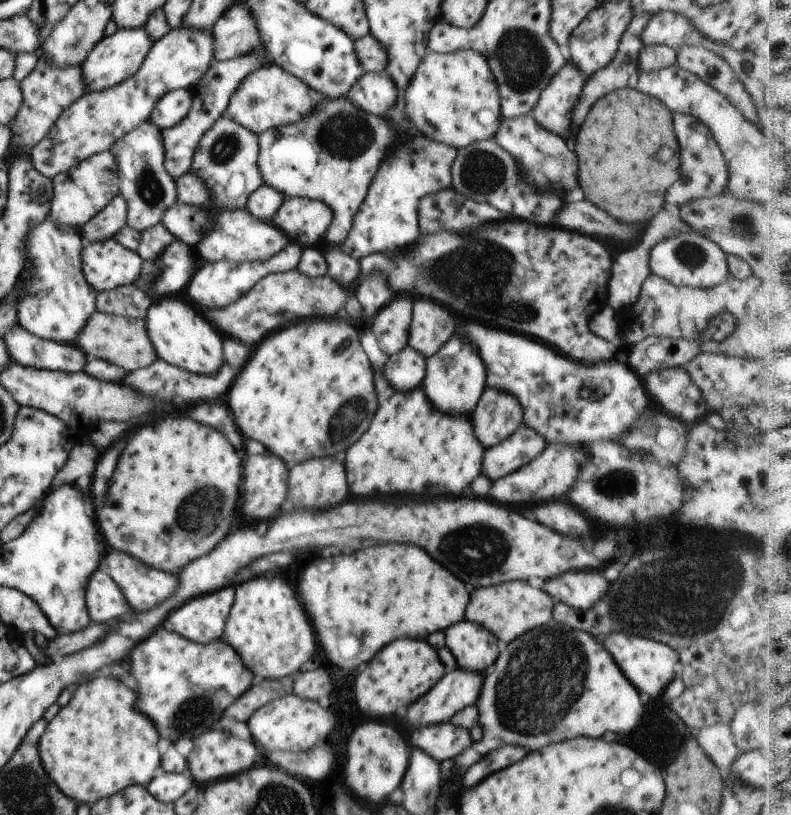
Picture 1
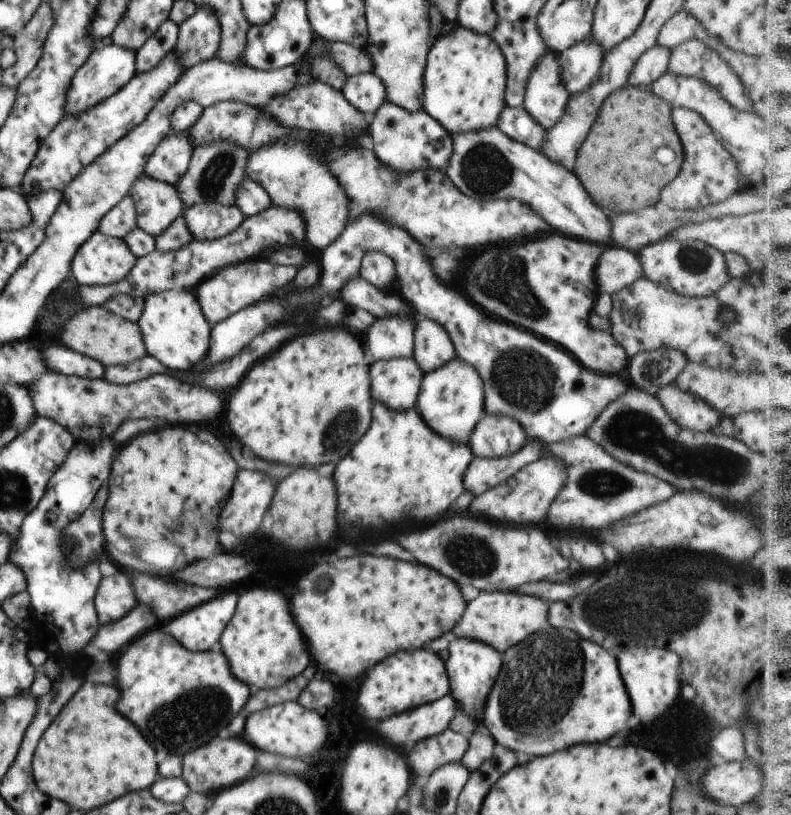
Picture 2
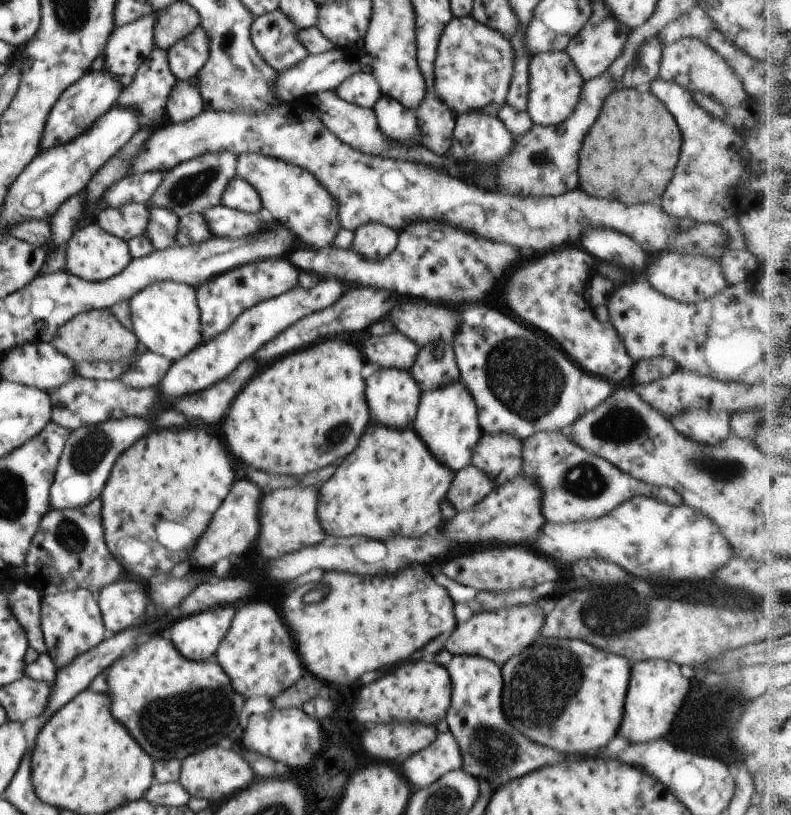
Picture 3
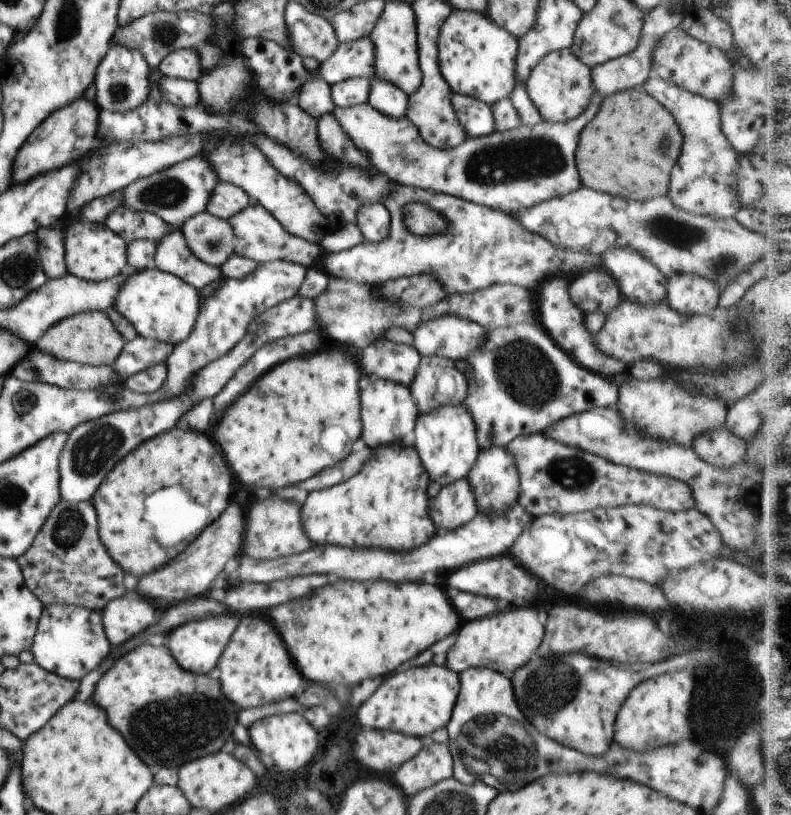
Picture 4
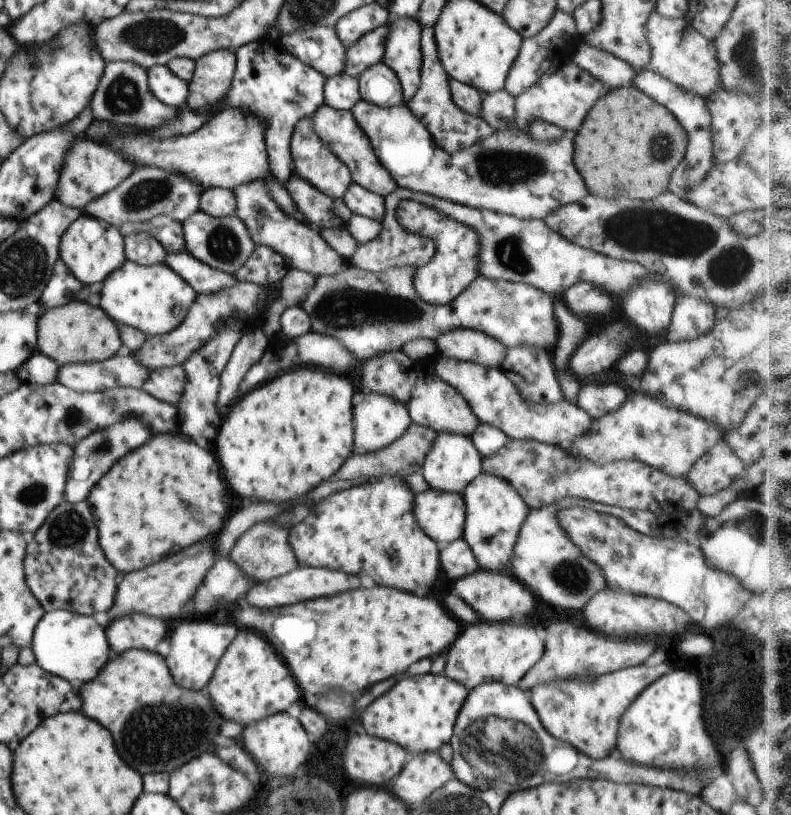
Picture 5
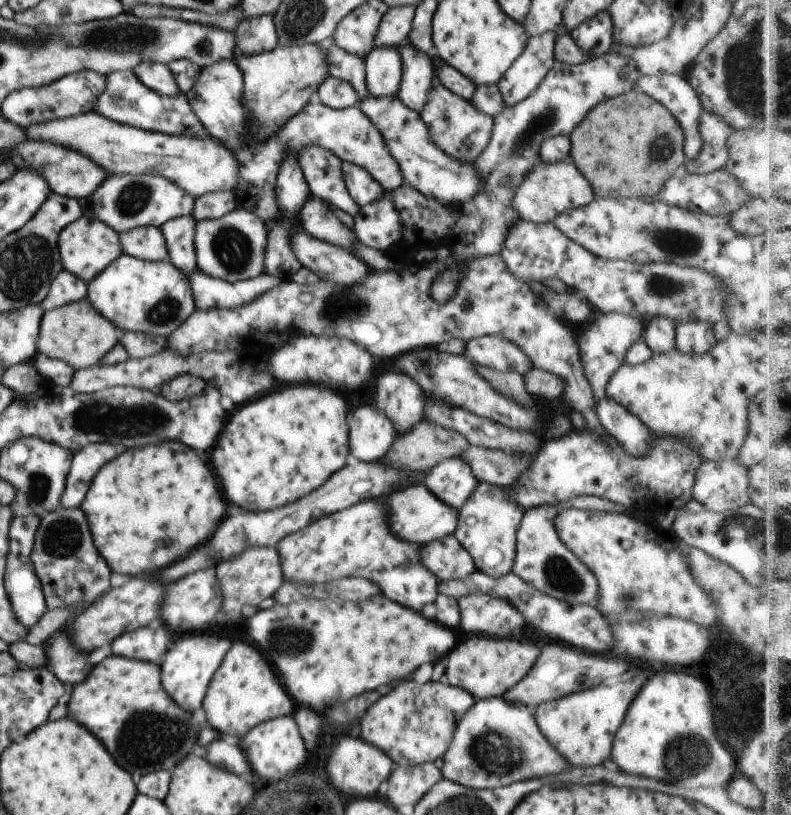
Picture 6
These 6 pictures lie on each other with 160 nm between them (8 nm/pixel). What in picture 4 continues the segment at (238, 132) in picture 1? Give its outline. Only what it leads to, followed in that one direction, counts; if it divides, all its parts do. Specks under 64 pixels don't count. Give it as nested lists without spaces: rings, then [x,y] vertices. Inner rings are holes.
[[[202,156],[189,158],[163,171],[138,179],[135,183],[130,183],[122,190],[122,207],[155,214],[167,222],[170,227],[180,229],[186,219],[207,210],[208,201],[218,182],[220,181],[214,169],[206,159]]]

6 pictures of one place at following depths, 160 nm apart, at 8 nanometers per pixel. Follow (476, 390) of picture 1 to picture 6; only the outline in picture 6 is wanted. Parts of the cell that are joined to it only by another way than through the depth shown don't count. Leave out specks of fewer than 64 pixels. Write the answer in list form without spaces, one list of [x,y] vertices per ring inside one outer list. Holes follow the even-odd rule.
[[[460,457],[443,460],[432,467],[424,479],[432,494],[458,512],[478,483],[471,468]]]

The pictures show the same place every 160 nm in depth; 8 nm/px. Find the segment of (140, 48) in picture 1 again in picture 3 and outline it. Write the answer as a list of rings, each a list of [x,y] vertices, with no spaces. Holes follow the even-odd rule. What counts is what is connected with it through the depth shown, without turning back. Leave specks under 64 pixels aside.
[[[104,68],[100,72],[88,70],[84,76],[80,77],[80,80],[71,84],[54,103],[47,116],[47,123],[40,141],[40,152],[69,143],[77,136],[84,134],[105,112],[114,106],[123,88],[117,78]]]

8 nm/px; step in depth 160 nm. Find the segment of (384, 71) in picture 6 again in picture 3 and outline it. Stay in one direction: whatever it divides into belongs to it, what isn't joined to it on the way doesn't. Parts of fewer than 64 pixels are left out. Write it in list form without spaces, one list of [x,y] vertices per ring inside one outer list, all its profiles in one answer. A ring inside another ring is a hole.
[[[380,95],[373,106],[378,126],[391,141],[410,141],[422,145],[420,129],[413,110],[388,95]]]

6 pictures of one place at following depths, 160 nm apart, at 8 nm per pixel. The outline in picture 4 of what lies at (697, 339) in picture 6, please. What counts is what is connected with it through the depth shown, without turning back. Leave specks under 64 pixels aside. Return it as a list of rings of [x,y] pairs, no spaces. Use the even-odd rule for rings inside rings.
[[[677,274],[667,279],[667,305],[684,315],[705,315],[716,308],[721,288],[712,281],[691,274]]]

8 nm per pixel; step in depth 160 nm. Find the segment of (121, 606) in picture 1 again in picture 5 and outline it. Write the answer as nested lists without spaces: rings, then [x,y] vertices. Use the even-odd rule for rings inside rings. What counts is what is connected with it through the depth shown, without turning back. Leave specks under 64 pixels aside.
[[[132,612],[110,621],[105,627],[109,648],[120,655],[131,649],[155,652],[156,645],[167,638],[168,630],[162,619]]]

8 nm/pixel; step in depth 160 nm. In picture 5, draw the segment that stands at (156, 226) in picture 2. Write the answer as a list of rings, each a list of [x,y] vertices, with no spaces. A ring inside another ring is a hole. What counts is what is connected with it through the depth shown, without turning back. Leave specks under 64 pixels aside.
[[[186,250],[180,253],[168,253],[164,263],[172,268],[197,295],[218,293],[238,283],[234,275],[216,271],[193,258]]]

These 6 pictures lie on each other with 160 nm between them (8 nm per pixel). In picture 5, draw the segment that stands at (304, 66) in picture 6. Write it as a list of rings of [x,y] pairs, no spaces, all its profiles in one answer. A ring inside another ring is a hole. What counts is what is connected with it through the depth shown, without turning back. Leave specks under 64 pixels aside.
[[[228,108],[228,110],[222,110],[220,114],[215,114],[210,122],[203,124],[202,128],[188,136],[174,136],[168,140],[158,140],[158,138],[146,140],[130,132],[124,138],[110,140],[108,146],[114,152],[128,156],[138,167],[168,168],[172,173],[180,172],[184,176],[190,176],[192,182],[202,184],[204,189],[219,187],[234,190],[242,184],[259,183],[262,180],[268,186],[272,200],[278,204],[278,208],[284,214],[296,218],[298,222],[305,222],[290,192],[272,176],[270,164],[266,158],[264,130],[266,128],[260,124],[256,116],[244,114],[244,110],[240,108]]]

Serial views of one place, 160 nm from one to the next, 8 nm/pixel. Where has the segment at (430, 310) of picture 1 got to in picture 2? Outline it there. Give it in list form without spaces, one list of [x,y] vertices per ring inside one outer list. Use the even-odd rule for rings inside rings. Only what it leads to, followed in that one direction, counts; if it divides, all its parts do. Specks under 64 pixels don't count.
[[[420,317],[414,329],[413,359],[424,374],[435,371],[457,357],[450,335],[441,324]]]

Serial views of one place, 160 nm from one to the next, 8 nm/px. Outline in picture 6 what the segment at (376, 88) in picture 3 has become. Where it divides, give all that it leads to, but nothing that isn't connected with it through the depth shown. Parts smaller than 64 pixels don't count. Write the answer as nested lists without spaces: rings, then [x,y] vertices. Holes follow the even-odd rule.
[[[330,76],[324,79],[315,96],[322,104],[333,109],[345,109],[359,104],[355,88],[348,81],[338,77]]]

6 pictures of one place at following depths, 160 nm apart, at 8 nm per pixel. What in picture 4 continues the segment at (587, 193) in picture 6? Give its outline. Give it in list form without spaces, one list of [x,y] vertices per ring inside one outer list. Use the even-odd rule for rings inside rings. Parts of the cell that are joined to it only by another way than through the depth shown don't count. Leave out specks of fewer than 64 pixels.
[[[597,94],[588,108],[571,121],[561,124],[544,121],[531,127],[521,124],[509,131],[492,131],[490,135],[470,137],[448,150],[437,149],[425,143],[418,130],[405,116],[393,119],[375,109],[369,102],[346,108],[335,106],[332,114],[352,142],[366,154],[374,170],[383,173],[394,184],[444,192],[471,203],[506,211],[510,215],[520,215],[531,206],[564,196],[583,186],[576,170],[575,152],[580,133],[586,122],[592,120],[598,112],[601,98]]]

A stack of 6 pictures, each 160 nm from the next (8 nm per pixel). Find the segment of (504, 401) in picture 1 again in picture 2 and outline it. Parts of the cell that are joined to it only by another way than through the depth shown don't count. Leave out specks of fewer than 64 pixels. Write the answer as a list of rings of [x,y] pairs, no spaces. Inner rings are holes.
[[[484,414],[474,427],[468,446],[474,457],[495,459],[516,454],[526,440],[525,430],[516,420]]]

